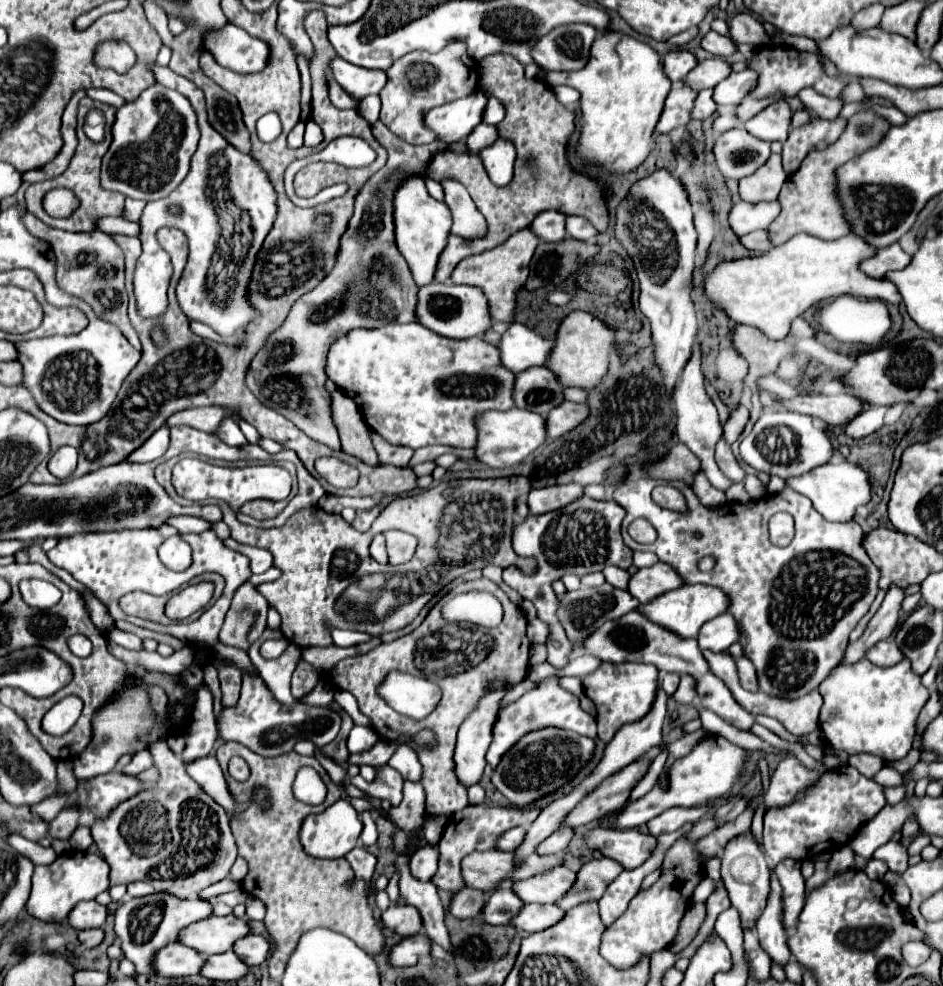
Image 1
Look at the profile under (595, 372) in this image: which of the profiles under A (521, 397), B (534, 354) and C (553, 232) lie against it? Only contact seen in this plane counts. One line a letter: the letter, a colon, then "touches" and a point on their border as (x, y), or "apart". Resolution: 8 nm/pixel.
A: touches (555, 375)
B: touches (550, 351)
C: apart

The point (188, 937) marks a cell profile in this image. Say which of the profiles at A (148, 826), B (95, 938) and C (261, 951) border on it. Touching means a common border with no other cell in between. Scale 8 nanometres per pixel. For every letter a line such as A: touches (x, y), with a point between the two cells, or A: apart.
A: apart
B: apart
C: touches (238, 939)

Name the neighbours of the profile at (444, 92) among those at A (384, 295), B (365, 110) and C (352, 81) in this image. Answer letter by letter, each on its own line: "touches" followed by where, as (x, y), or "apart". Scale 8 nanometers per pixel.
A: touches (392, 131)
B: touches (381, 106)
C: touches (385, 82)

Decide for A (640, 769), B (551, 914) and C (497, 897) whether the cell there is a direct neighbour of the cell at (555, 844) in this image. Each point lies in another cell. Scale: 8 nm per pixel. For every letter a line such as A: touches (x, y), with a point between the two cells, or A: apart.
A: touches (568, 827)
B: apart
C: apart

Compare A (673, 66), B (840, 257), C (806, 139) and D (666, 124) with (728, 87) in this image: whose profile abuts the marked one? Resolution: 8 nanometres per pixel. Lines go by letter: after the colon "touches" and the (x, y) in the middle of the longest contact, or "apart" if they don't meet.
A: apart
B: apart
C: apart
D: apart

